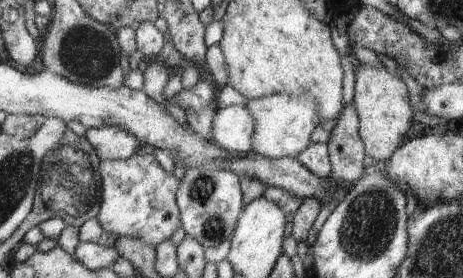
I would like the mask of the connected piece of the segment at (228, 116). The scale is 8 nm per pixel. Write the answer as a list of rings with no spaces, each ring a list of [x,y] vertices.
[[[229,105],[215,110],[212,138],[218,147],[235,153],[253,150],[254,117],[245,106]]]

